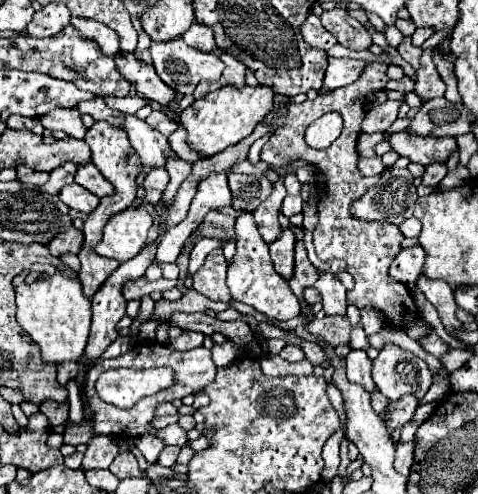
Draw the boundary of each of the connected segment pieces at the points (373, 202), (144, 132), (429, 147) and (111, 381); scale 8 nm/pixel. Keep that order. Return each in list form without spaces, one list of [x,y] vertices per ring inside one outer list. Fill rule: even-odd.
[[[395,166],[387,168],[379,176],[379,182],[351,204],[351,214],[359,220],[391,222],[399,226],[413,216],[413,206],[417,202],[413,180],[409,170],[399,170]]]
[[[125,116],[121,128],[127,132],[131,146],[137,150],[147,168],[163,168],[165,158],[175,154],[167,142],[167,136],[153,130],[137,116]]]
[[[409,130],[389,134],[387,142],[399,156],[405,156],[421,166],[429,166],[433,162],[447,162],[449,154],[457,150],[455,138],[427,138],[411,134]]]
[[[171,368],[153,370],[107,370],[97,380],[97,394],[103,402],[119,408],[131,408],[135,400],[165,390],[175,384],[175,372]]]

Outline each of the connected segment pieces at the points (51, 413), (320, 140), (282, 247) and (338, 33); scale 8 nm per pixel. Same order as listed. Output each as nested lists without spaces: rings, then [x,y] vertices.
[[[47,400],[47,402],[43,402],[39,408],[41,408],[41,412],[49,418],[51,426],[65,424],[67,418],[69,418],[69,404],[67,404],[67,402],[61,402],[61,404],[59,404],[59,402]]]
[[[329,112],[329,114],[323,114],[321,118],[317,118],[305,132],[305,142],[311,146],[311,148],[317,148],[317,150],[323,150],[327,146],[331,146],[339,134],[341,134],[341,128],[343,128],[343,120],[337,112]]]
[[[285,228],[281,236],[269,244],[275,272],[287,280],[293,276],[293,248],[295,248],[295,234],[289,228]]]
[[[347,8],[323,12],[321,22],[337,38],[337,42],[349,50],[367,50],[371,46],[371,34],[349,14]]]

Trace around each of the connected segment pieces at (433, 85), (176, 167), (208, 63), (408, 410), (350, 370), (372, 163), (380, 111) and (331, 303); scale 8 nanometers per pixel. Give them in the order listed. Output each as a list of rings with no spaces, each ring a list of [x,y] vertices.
[[[425,48],[421,54],[421,68],[417,70],[415,94],[423,100],[431,100],[445,94],[445,82],[441,80],[433,62],[433,48]]]
[[[175,156],[175,158],[171,158],[171,162],[167,162],[165,170],[169,172],[171,182],[169,182],[167,190],[163,192],[163,200],[169,202],[169,200],[175,196],[175,190],[179,188],[179,184],[181,184],[189,174],[191,174],[191,164],[185,162],[185,160],[181,160],[179,156]]]
[[[173,38],[171,42],[151,42],[151,56],[153,56],[153,68],[157,76],[171,86],[179,94],[193,94],[195,86],[201,80],[219,80],[223,72],[223,62],[215,52],[201,52],[183,42],[183,38]]]
[[[407,394],[395,402],[389,402],[385,408],[385,414],[383,414],[387,420],[385,422],[387,428],[391,428],[389,434],[395,434],[403,424],[407,424],[413,418],[417,406],[419,406],[419,398],[415,398],[411,394]]]
[[[351,350],[345,362],[347,362],[347,378],[351,378],[351,382],[361,384],[367,392],[373,392],[377,388],[371,378],[371,360],[367,358],[365,350]]]
[[[373,156],[373,158],[361,158],[359,170],[363,176],[379,176],[385,170],[385,166],[383,166],[379,156]]]
[[[387,100],[385,104],[379,104],[377,108],[369,110],[365,120],[363,120],[363,126],[361,126],[361,132],[363,134],[375,134],[375,132],[385,132],[395,120],[397,120],[397,110],[399,110],[401,102],[395,102],[395,100]]]
[[[319,272],[315,288],[323,296],[323,310],[327,312],[327,316],[345,314],[345,300],[347,300],[345,294],[347,292],[333,272]]]

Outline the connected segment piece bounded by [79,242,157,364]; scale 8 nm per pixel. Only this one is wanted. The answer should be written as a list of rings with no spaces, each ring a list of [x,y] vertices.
[[[153,242],[147,250],[139,252],[135,258],[131,258],[129,262],[123,262],[111,276],[109,280],[99,288],[99,292],[93,296],[91,304],[93,304],[93,324],[91,324],[91,334],[89,334],[89,342],[87,342],[87,354],[83,356],[83,362],[79,364],[95,364],[97,358],[105,352],[105,348],[119,336],[117,330],[115,330],[115,324],[125,316],[125,306],[127,306],[127,300],[123,300],[123,284],[127,280],[137,280],[145,274],[145,270],[149,268],[151,260],[155,258],[155,248],[157,248],[157,242]]]

